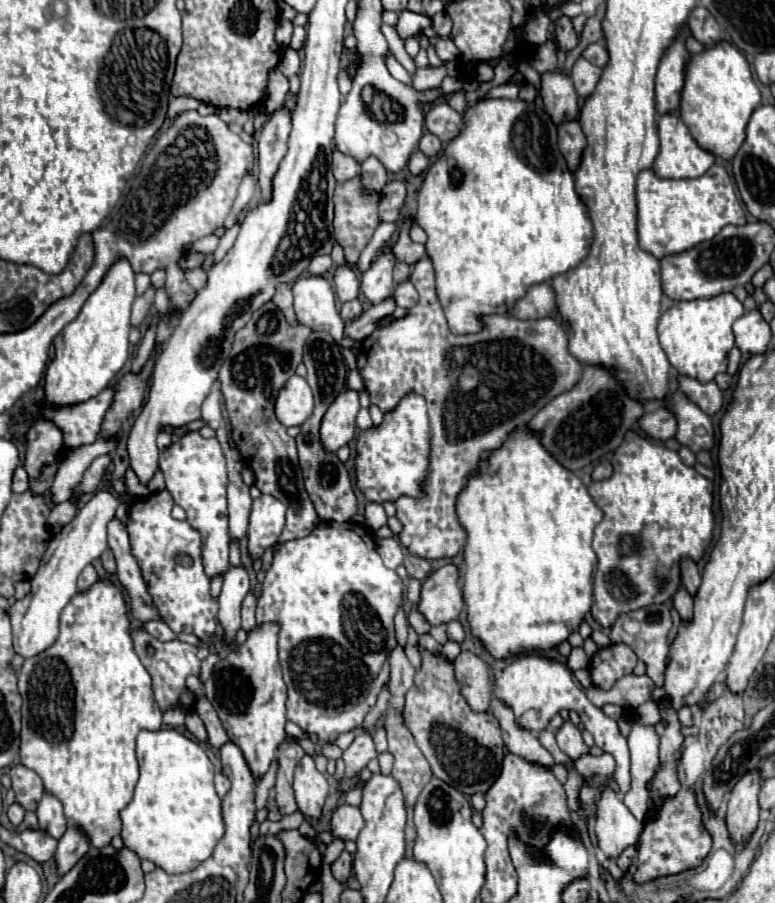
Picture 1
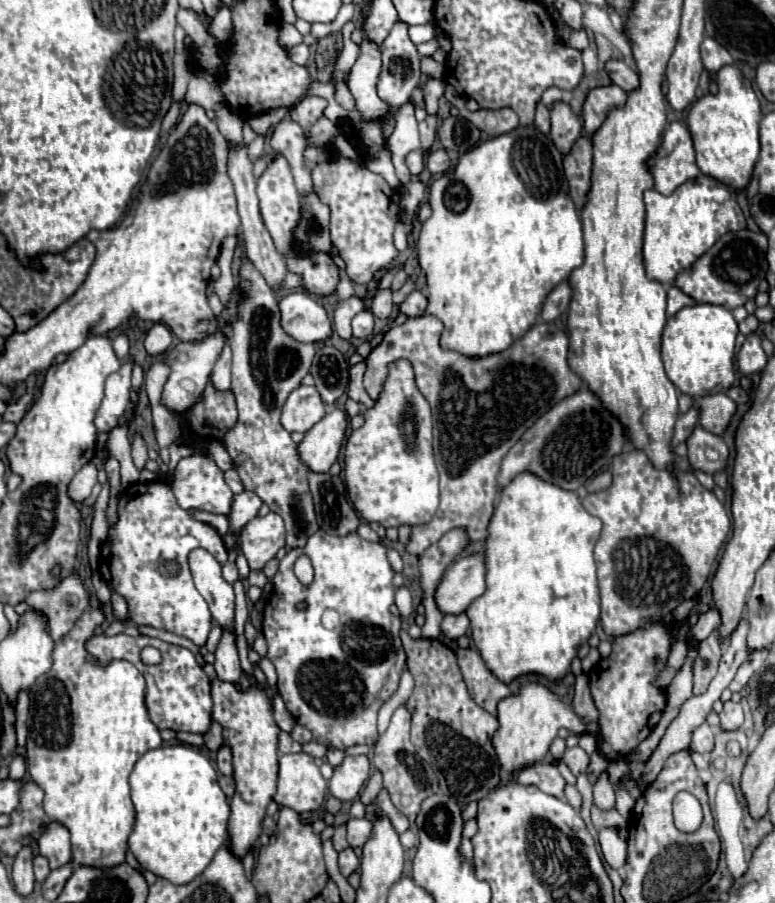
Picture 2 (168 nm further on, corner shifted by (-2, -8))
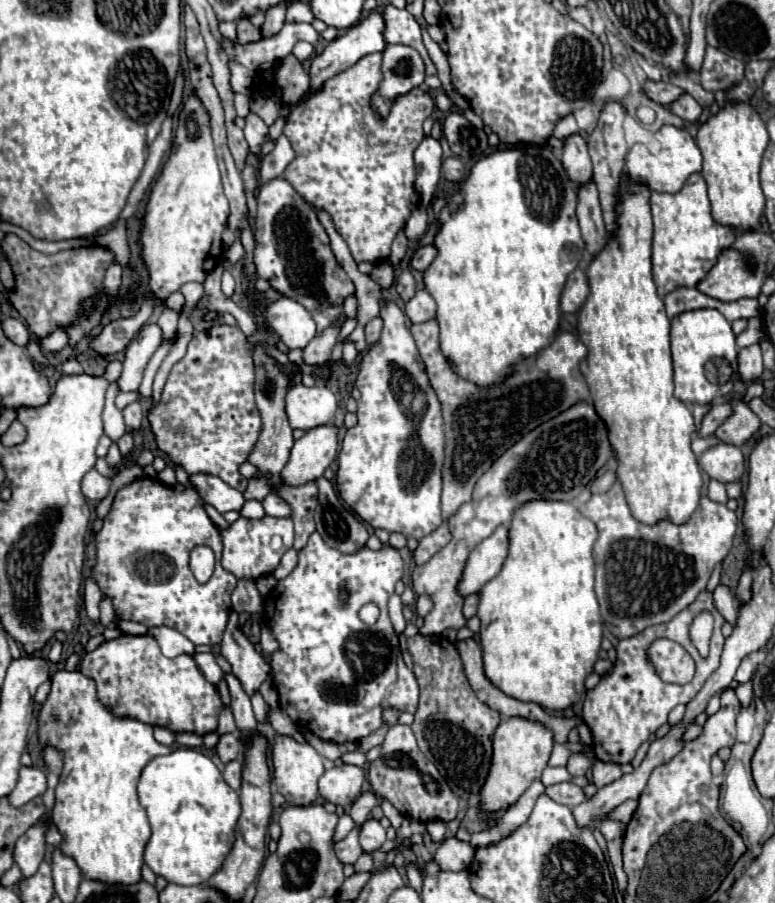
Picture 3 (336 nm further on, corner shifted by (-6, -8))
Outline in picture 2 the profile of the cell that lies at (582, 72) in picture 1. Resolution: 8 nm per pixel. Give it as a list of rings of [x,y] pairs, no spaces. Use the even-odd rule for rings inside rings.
[[[602,85],[588,91],[586,101],[582,105],[582,119],[586,133],[594,133],[602,121],[606,119],[608,111],[614,107],[622,107],[626,101],[626,91],[616,85]]]

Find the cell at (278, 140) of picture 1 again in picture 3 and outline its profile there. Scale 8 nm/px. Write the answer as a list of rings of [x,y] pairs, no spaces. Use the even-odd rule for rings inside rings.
[[[278,177],[262,185],[256,201],[256,277],[266,279],[272,285],[272,289],[276,289],[288,299],[296,299],[296,303],[312,311],[318,333],[324,331],[332,321],[340,319],[344,311],[344,299],[354,293],[352,281],[348,279],[346,271],[336,263],[328,237],[318,217],[312,215],[312,205],[308,205],[286,179]]]

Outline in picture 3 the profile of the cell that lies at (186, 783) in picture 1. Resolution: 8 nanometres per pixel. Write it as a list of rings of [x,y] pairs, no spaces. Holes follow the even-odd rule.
[[[176,749],[170,755],[154,757],[142,771],[138,783],[140,805],[146,809],[152,837],[146,845],[144,861],[156,873],[162,875],[168,883],[178,885],[202,885],[206,883],[224,863],[226,855],[234,845],[234,827],[240,817],[240,793],[234,791],[224,779],[218,767],[200,751],[194,749]]]

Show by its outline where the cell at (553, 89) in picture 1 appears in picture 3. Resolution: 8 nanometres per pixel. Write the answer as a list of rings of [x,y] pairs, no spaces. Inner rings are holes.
[[[572,135],[564,141],[562,165],[568,171],[568,177],[574,185],[584,185],[592,181],[592,163],[584,137]]]

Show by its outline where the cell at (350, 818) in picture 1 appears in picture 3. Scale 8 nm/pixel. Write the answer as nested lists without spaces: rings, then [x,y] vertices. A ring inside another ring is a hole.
[[[370,819],[362,825],[362,833],[360,833],[360,845],[364,851],[372,853],[376,849],[382,847],[382,843],[386,841],[386,829],[376,821],[376,819]]]

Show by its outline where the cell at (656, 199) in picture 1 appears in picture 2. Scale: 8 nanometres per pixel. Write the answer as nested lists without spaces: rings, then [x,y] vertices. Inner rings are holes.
[[[700,175],[692,181],[682,183],[672,195],[662,195],[656,189],[644,191],[644,203],[646,203],[646,229],[644,229],[644,265],[646,275],[650,279],[656,279],[664,285],[672,285],[676,275],[690,267],[700,255],[704,255],[724,233],[728,231],[740,231],[746,227],[744,213],[740,205],[736,203],[734,193],[720,183],[718,179],[710,175]]]

